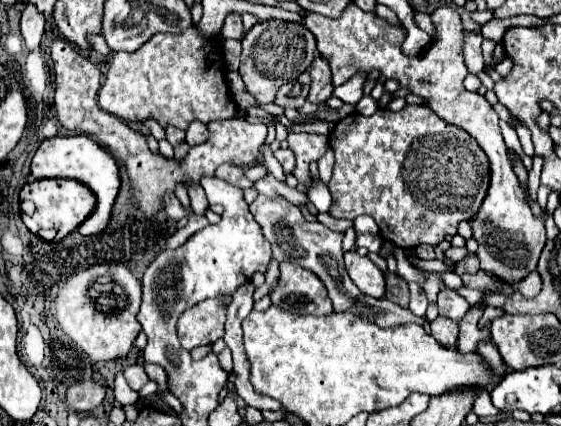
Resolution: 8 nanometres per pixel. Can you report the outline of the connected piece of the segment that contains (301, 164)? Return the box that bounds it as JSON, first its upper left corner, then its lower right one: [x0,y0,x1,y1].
[287,133,329,193]

